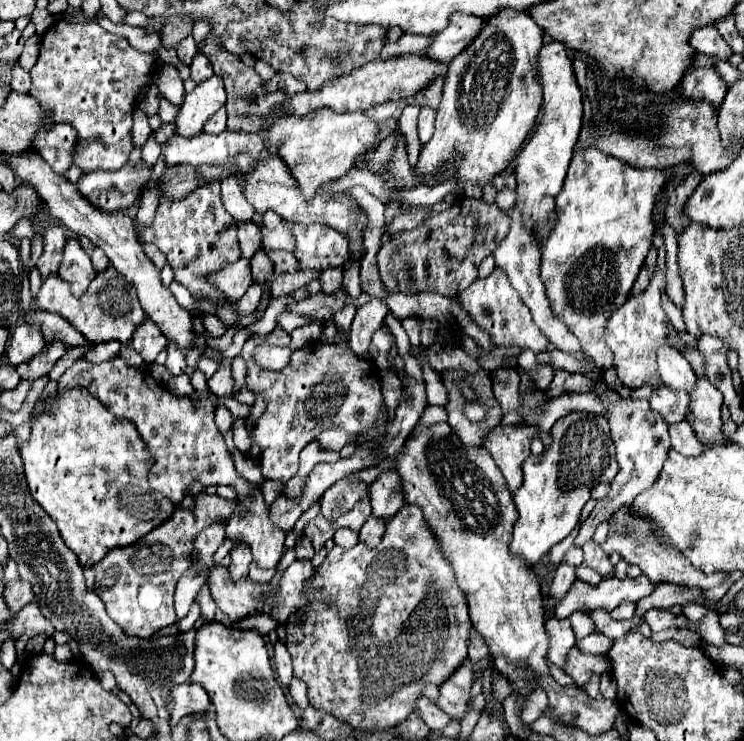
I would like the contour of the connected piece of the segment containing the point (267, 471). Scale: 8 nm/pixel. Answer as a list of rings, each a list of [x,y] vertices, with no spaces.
[[[275,328],[267,338],[253,336],[245,342],[241,356],[247,362],[246,384],[254,393],[264,393],[267,410],[257,420],[255,442],[261,446],[261,472],[265,480],[289,482],[299,468],[299,452],[313,440],[317,428],[337,424],[347,430],[373,428],[385,406],[379,372],[373,362],[355,356],[341,344],[311,342],[291,354],[291,362],[281,372],[261,368],[253,358],[253,348],[261,344],[287,346],[289,334]]]

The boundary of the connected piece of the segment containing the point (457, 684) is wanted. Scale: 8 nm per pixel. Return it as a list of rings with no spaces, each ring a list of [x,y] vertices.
[[[465,662],[457,668],[453,676],[449,676],[449,680],[445,680],[439,686],[441,696],[437,700],[437,706],[453,720],[461,720],[471,708],[471,686],[473,686],[473,670],[471,664]]]

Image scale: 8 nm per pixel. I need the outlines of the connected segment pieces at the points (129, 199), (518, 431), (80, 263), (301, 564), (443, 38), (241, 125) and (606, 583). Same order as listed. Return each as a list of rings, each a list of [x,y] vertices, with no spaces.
[[[145,162],[135,166],[125,164],[119,170],[87,172],[77,180],[77,188],[95,208],[115,212],[141,198],[141,190],[147,186],[149,176],[151,170]]]
[[[533,424],[497,426],[489,432],[489,436],[483,442],[485,450],[493,456],[497,468],[503,472],[511,492],[515,492],[521,486],[521,464],[529,458],[531,440],[537,432],[539,428]]]
[[[69,238],[65,244],[65,254],[61,260],[61,268],[57,272],[63,280],[71,284],[71,290],[75,296],[81,296],[89,282],[97,276],[91,258],[83,250],[81,242],[77,238]]]
[[[295,560],[291,566],[287,566],[275,596],[277,602],[275,616],[273,616],[275,620],[285,622],[293,610],[305,608],[305,604],[309,604],[307,598],[301,598],[301,590],[311,580],[313,572],[315,570],[309,560]]]
[[[453,14],[449,18],[449,24],[441,32],[431,36],[431,44],[423,52],[423,56],[441,64],[449,64],[449,60],[453,60],[453,56],[457,56],[461,48],[465,48],[465,44],[469,44],[477,36],[481,22],[483,18],[477,16]]]
[[[209,32],[209,36],[199,42],[199,52],[205,54],[211,64],[213,64],[213,70],[215,74],[223,76],[225,80],[225,92],[227,92],[227,102],[225,102],[225,108],[227,108],[227,114],[229,114],[229,120],[227,120],[227,130],[233,130],[233,132],[257,132],[261,128],[261,120],[265,116],[265,112],[273,110],[275,106],[283,106],[283,100],[287,98],[285,92],[277,90],[277,92],[263,92],[261,88],[261,78],[255,74],[253,68],[241,64],[239,56],[233,56],[231,52],[225,52],[225,48],[221,48],[221,44],[217,44],[217,36],[213,32]]]
[[[643,574],[639,578],[625,578],[625,580],[603,578],[597,586],[589,586],[587,582],[575,578],[565,598],[555,604],[553,616],[563,620],[577,610],[591,612],[597,608],[605,608],[611,612],[621,602],[637,602],[643,596],[649,596],[655,590],[655,586],[657,584]]]

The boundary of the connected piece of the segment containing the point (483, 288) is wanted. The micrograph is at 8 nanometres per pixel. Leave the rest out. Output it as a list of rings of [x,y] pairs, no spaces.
[[[495,268],[487,278],[477,278],[465,292],[459,296],[461,308],[467,312],[471,322],[485,330],[495,346],[519,346],[523,350],[533,350],[535,354],[543,352],[549,346],[549,338],[533,322],[527,304],[519,298],[519,292],[511,288],[509,278],[501,268]]]

